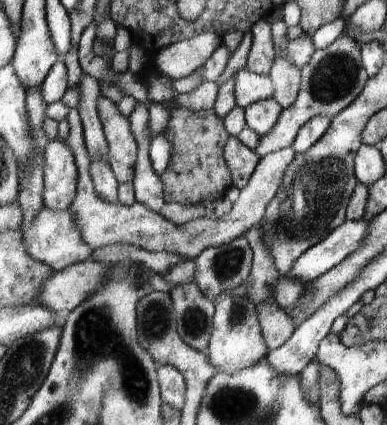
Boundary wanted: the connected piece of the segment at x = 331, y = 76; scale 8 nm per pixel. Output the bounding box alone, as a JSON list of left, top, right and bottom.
[254,33,369,157]

